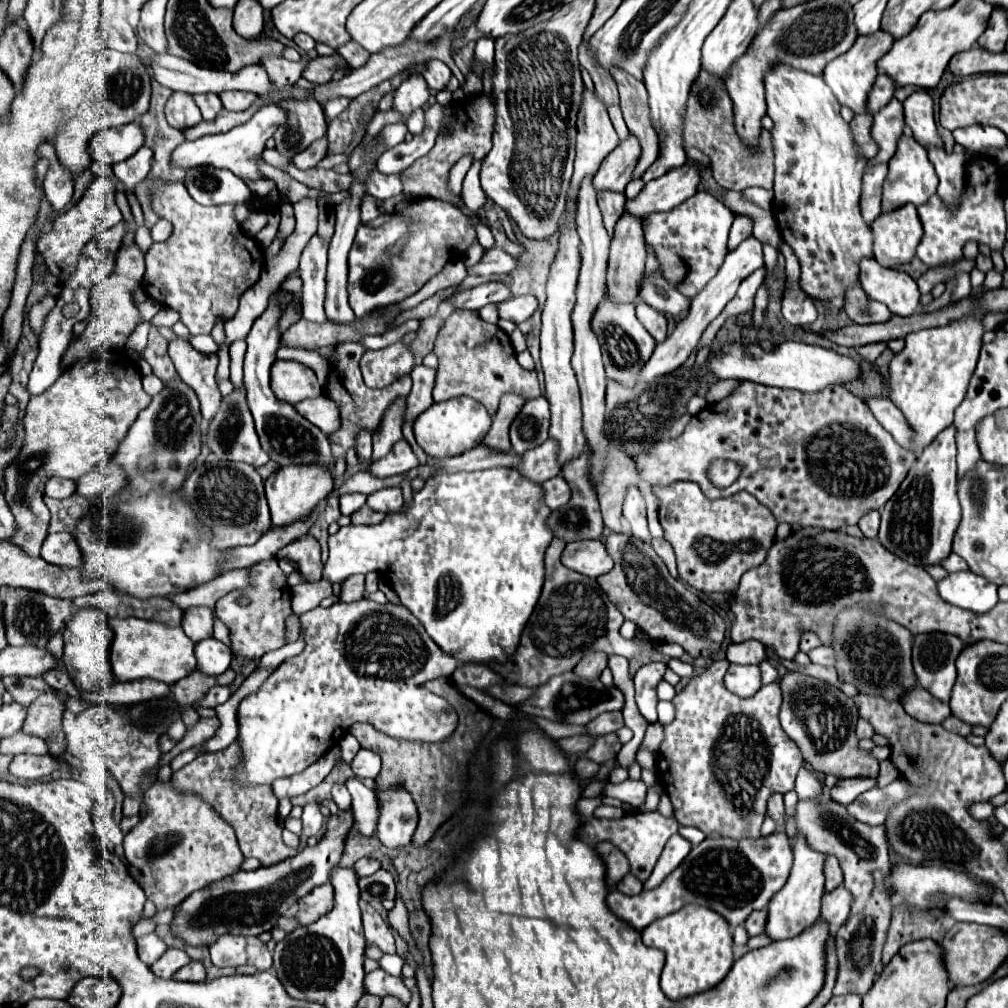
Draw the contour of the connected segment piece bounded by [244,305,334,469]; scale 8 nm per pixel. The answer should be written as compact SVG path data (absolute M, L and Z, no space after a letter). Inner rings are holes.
M272 305L254 321L252 331L246 337L248 351L244 359L244 385L246 385L246 399L248 407L252 411L256 431L260 437L262 449L270 455L272 461L276 461L280 467L286 465L300 465L300 463L322 463L328 469L334 467L332 455L330 455L330 443L328 437L310 421L306 421L290 403L284 403L276 399L276 395L270 389L270 369L276 361L274 353L280 347L280 333L278 333L278 319L276 311L272 311Z

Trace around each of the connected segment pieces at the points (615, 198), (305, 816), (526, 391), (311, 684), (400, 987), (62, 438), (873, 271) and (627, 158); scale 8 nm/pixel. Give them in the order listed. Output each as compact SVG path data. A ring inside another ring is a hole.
M600 195L598 199L598 207L602 211L604 217L604 227L610 235L610 239L614 239L614 225L618 223L622 211L624 211L624 203L626 203L626 195Z
M308 803L304 805L304 813L302 813L302 823L304 823L304 829L302 829L302 835L300 835L300 849L306 847L308 839L318 835L318 831L324 827L324 815L320 813L320 805L318 803Z
M456 309L440 329L434 351L440 363L434 385L434 401L466 395L480 401L488 413L494 415L500 397L506 393L514 393L522 399L534 399L540 395L536 371L520 367L510 337L500 327L484 323L474 311Z
M360 599L356 603L334 603L328 609L316 607L300 615L300 623L306 629L304 651L278 665L264 681L264 687L238 707L240 761L234 773L238 781L270 785L278 777L302 773L326 755L328 749L336 747L342 735L358 721L370 723L394 739L418 743L440 743L454 733L458 727L454 707L446 699L430 693L424 683L438 677L452 677L456 659L444 655L444 651L428 639L424 627L406 607Z
M376 969L376 971L366 973L364 989L366 989L366 993L378 995L378 997L396 995L398 999L404 999L404 1003L410 1001L410 991L404 987L402 979L388 975L384 969Z
M102 351L66 369L42 395L30 399L24 429L26 441L18 461L6 469L6 503L20 527L14 545L38 555L48 535L50 511L44 507L44 485L52 477L80 479L100 461L110 459L150 397L142 389L138 363L120 351Z
M862 259L860 281L868 297L888 305L894 315L910 317L920 309L918 285L906 271L882 267L876 259Z
M632 135L622 141L612 155L608 155L608 159L604 159L604 163L600 165L600 171L594 175L594 189L596 193L604 193L604 191L624 191L624 187L628 185L628 175L632 175L632 167L636 165L636 159L640 157L640 143L636 143L636 139L632 139Z

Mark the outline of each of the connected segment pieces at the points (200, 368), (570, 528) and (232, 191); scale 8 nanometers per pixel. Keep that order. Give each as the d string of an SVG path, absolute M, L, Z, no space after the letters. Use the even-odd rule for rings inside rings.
M176 337L168 345L168 353L172 355L176 369L180 371L180 379L196 391L202 417L208 425L220 411L220 403L222 403L222 395L214 379L216 367L218 367L218 355L216 353L204 355L196 351L186 339L180 339L180 337Z
M580 455L580 459L576 459L576 463L568 463L568 467L564 467L564 471L562 471L562 477L568 481L568 485L572 489L572 497L566 505L552 511L548 517L548 527L552 529L554 537L562 539L566 543L582 541L582 539L602 539L604 525L602 525L600 509L598 509L596 491L594 491L592 483L588 483L588 463L584 463L584 455Z
M192 167L186 171L184 185L192 199L200 205L244 203L252 197L246 183L228 169L216 167Z

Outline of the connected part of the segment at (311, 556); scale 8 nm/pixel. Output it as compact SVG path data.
M304 535L302 539L296 539L278 551L278 559L292 563L294 569L306 581L320 581L322 571L320 555L322 555L320 543L312 535Z

